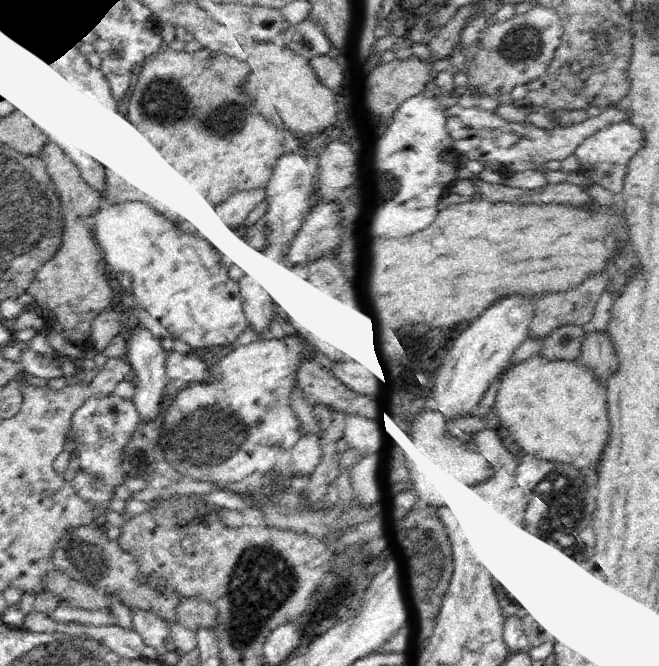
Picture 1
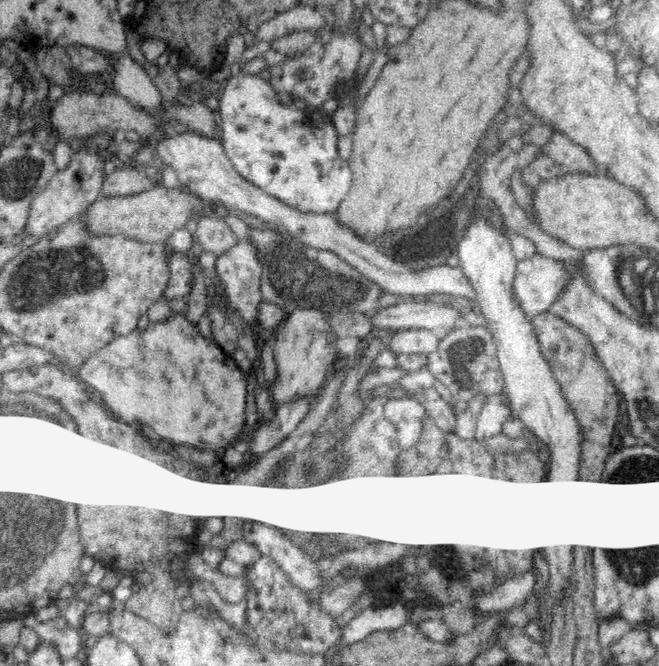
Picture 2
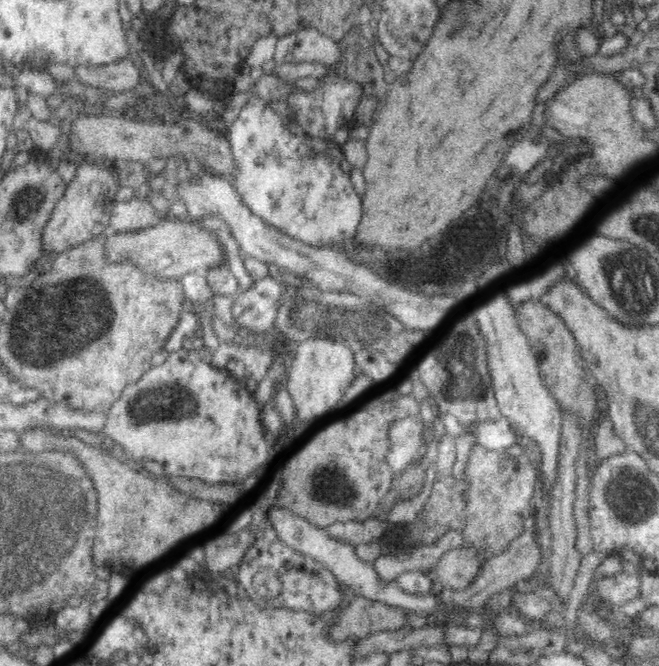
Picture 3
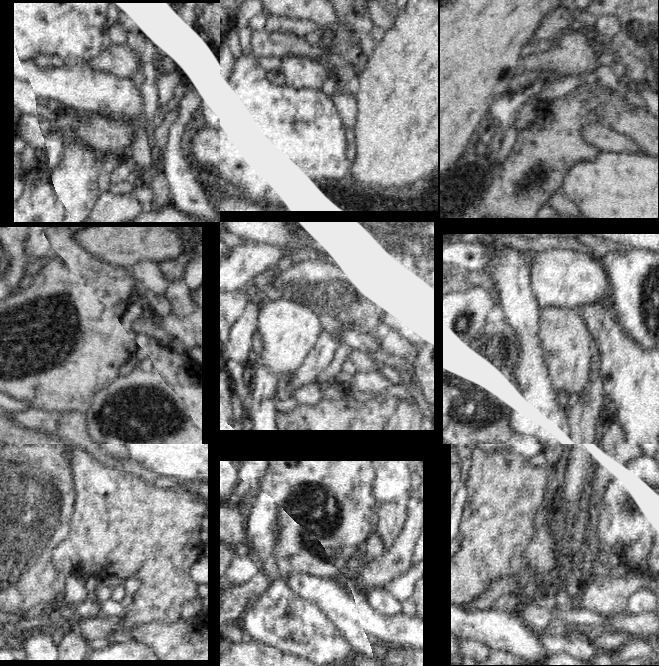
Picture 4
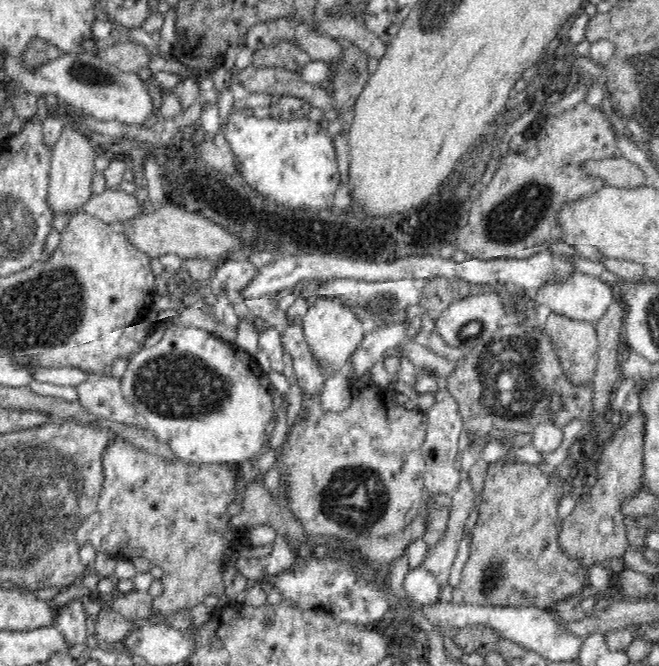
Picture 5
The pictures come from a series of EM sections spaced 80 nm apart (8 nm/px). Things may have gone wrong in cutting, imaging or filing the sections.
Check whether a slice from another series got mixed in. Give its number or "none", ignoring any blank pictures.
none

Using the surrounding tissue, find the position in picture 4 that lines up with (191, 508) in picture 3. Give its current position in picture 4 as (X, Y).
(166, 504)

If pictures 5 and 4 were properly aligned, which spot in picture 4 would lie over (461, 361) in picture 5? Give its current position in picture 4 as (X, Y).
(424, 348)

